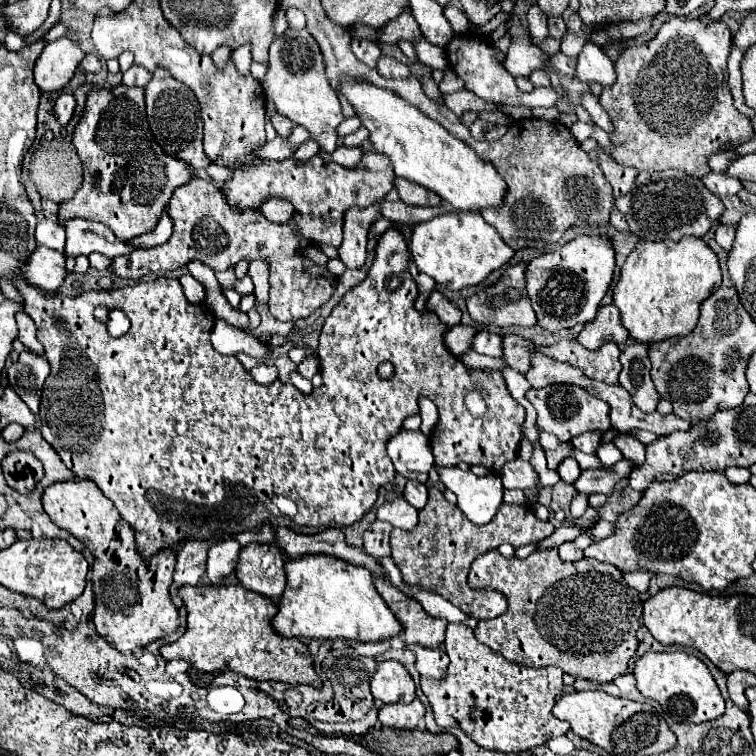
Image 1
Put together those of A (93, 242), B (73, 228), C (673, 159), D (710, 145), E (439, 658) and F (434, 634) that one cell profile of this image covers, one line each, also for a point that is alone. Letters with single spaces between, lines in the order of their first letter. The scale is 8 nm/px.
A B
C D
E
F

